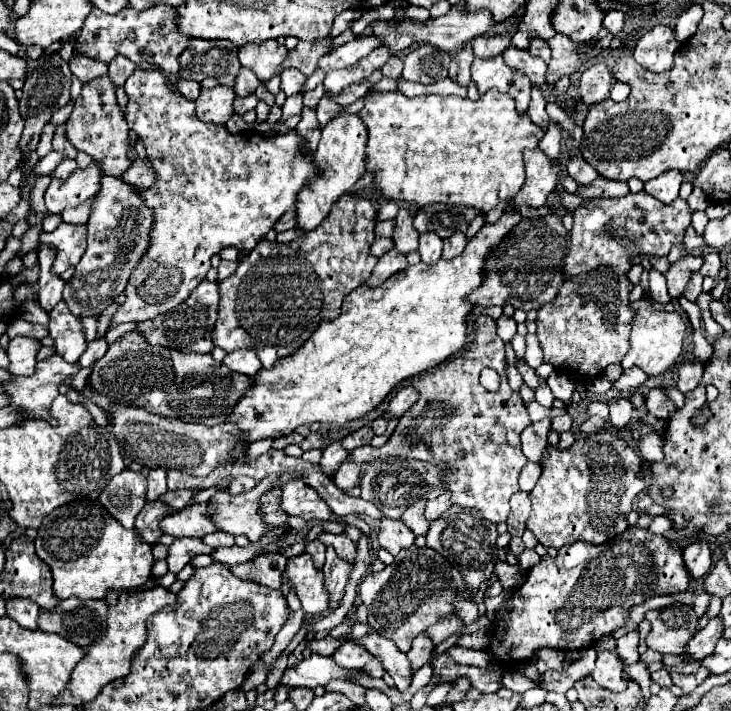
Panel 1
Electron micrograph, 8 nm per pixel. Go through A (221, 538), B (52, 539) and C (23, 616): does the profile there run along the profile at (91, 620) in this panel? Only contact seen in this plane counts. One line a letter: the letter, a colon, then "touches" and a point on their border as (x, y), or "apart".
A: apart
B: touches (82, 598)
C: touches (37, 618)

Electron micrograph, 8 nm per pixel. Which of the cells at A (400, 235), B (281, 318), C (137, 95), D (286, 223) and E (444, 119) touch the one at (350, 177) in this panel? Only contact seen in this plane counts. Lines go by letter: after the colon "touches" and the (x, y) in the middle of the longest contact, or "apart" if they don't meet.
A: apart
B: touches (328, 213)
C: touches (310, 181)
D: touches (296, 218)
E: touches (368, 139)

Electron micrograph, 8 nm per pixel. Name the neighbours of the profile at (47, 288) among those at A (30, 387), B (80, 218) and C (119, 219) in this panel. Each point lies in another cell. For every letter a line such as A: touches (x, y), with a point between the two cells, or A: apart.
A: apart
B: apart
C: touches (63, 290)

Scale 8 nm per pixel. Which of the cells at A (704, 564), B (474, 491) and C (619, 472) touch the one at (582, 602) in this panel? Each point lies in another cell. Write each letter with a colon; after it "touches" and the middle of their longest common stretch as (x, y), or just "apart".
A: touches (686, 565)
B: apart
C: touches (592, 543)

